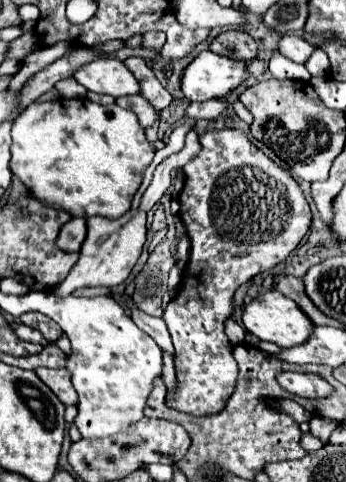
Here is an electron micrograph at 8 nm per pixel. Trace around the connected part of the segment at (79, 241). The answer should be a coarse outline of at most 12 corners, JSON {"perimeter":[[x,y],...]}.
{"perimeter":[[87,219],[63,225],[57,245],[79,251],[87,237]]}

